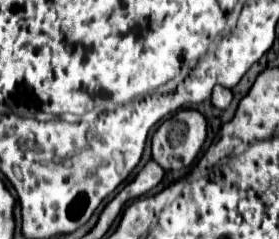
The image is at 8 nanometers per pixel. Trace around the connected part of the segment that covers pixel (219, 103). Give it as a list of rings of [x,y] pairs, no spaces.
[[[215,85],[213,95],[211,95],[211,101],[213,101],[215,107],[219,107],[219,109],[227,109],[229,103],[231,103],[231,99],[233,99],[233,97],[231,97],[231,89],[221,87],[221,85]]]

